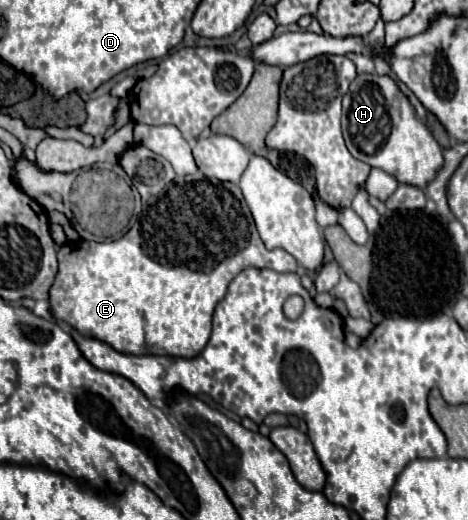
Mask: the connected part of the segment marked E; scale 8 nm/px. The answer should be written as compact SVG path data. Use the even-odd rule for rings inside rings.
M201 173L195 175L185 175L185 177L175 177L171 181L171 189L169 185L139 213L137 223L117 241L105 241L105 243L95 243L95 241L73 241L73 243L65 243L59 249L59 271L55 277L55 283L51 287L51 307L57 315L59 321L75 327L81 335L87 337L97 337L105 343L109 343L113 349L121 351L121 353L131 353L131 355L145 355L145 353L153 353L153 355L171 355L171 357L197 357L197 353L201 353L201 349L205 349L209 337L211 337L211 329L213 329L213 311L215 305L219 301L223 301L229 283L233 281L233 277L237 273L241 273L243 269L255 267L255 269L273 269L277 273L295 273L297 271L297 261L283 249L265 249L263 241L259 239L259 233L255 229L255 223L251 219L251 211L243 199L243 193L237 185L233 183L223 183L217 179L209 179Z

